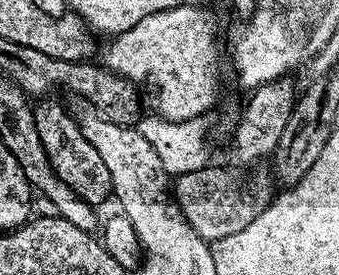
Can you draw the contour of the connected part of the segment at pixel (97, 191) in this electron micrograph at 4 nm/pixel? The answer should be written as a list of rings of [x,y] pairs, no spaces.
[[[41,98],[33,104],[35,130],[39,132],[39,142],[43,144],[43,150],[47,152],[55,174],[63,182],[67,182],[67,186],[71,186],[71,190],[75,190],[79,198],[94,206],[100,206],[105,199],[110,199],[113,191],[111,174],[103,163],[103,158],[99,158],[99,150],[95,150],[95,146],[91,146],[91,142],[87,142],[81,132],[78,117],[72,116],[63,105],[49,99],[53,98]]]

